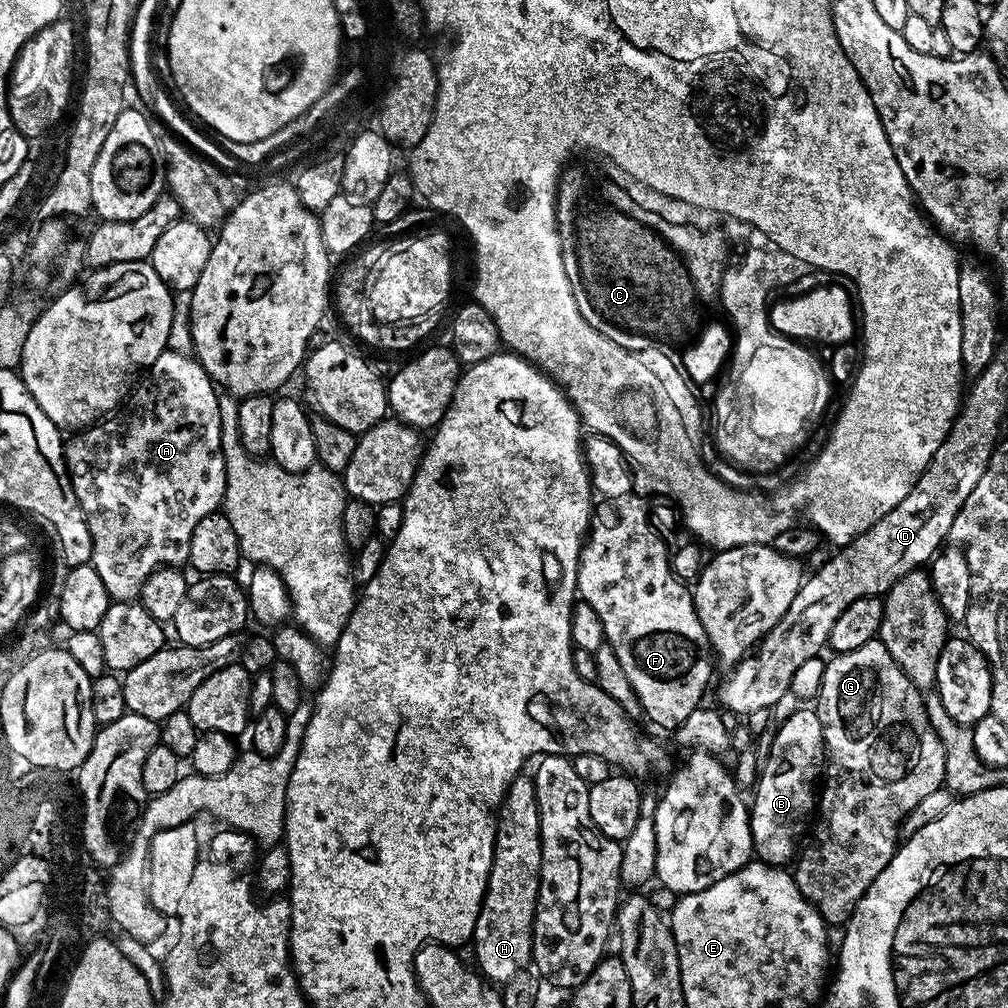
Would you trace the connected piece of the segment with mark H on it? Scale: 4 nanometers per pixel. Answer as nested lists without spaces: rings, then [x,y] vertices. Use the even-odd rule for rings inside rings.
[[[521,774],[509,784],[504,806],[496,817],[494,858],[486,894],[470,948],[476,951],[475,967],[493,985],[502,986],[514,974],[525,971],[532,964],[532,927],[540,889],[542,866],[542,838],[540,811],[536,801],[536,782],[531,775]]]

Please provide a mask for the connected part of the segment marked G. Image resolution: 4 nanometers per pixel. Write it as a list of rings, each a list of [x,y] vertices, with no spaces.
[[[879,638],[858,646],[858,650],[835,653],[831,658],[822,674],[820,694],[814,701],[822,722],[826,753],[826,775],[818,796],[820,821],[816,824],[816,841],[808,849],[805,847],[795,861],[794,875],[798,890],[822,914],[825,924],[840,926],[852,917],[856,903],[870,890],[870,882],[894,858],[904,819],[922,798],[944,787],[946,754],[928,717],[925,693],[916,688]]]

